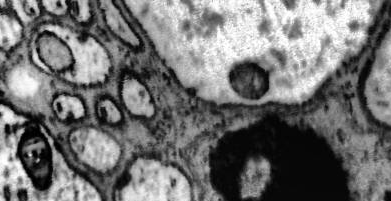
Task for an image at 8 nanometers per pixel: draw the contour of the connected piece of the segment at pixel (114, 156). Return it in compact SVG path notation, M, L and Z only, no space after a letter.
M79 126L69 134L69 146L79 162L99 174L109 174L121 158L119 142L105 130L95 126Z

